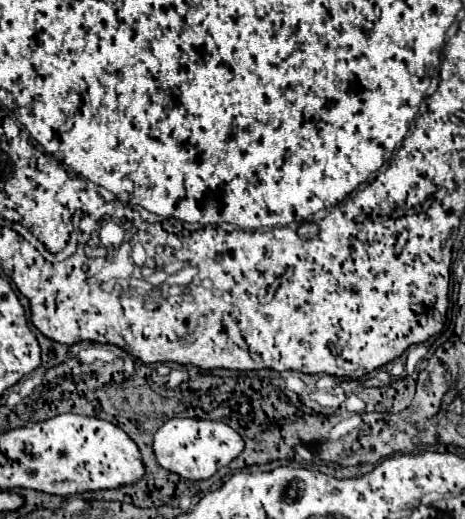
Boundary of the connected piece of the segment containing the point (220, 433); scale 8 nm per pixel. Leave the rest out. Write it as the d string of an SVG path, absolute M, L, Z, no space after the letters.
M189 417L169 419L155 433L155 441L153 441L157 463L167 471L177 473L179 477L193 481L213 477L219 469L229 465L243 449L245 449L245 441L229 425L221 421L205 421L205 419L189 419Z

